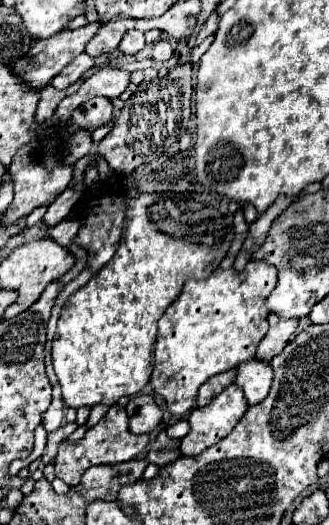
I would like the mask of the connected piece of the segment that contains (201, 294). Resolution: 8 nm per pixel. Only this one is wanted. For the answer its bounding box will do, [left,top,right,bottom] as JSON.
[151,260,277,416]

